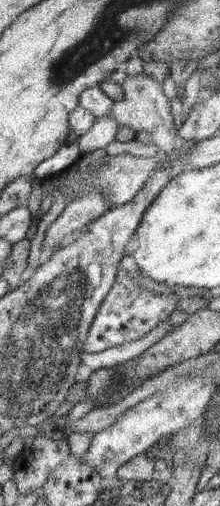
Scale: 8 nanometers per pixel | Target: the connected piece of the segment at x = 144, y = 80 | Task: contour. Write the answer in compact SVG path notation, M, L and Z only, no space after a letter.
M143 71L130 72L122 81L123 98L115 101L109 116L117 121L121 127L128 127L135 132L147 131L150 133L151 143L157 149L170 155L174 151L190 149L192 143L189 140L181 139L178 129L174 128L173 109L175 107L162 89L162 84L156 78L147 75Z

